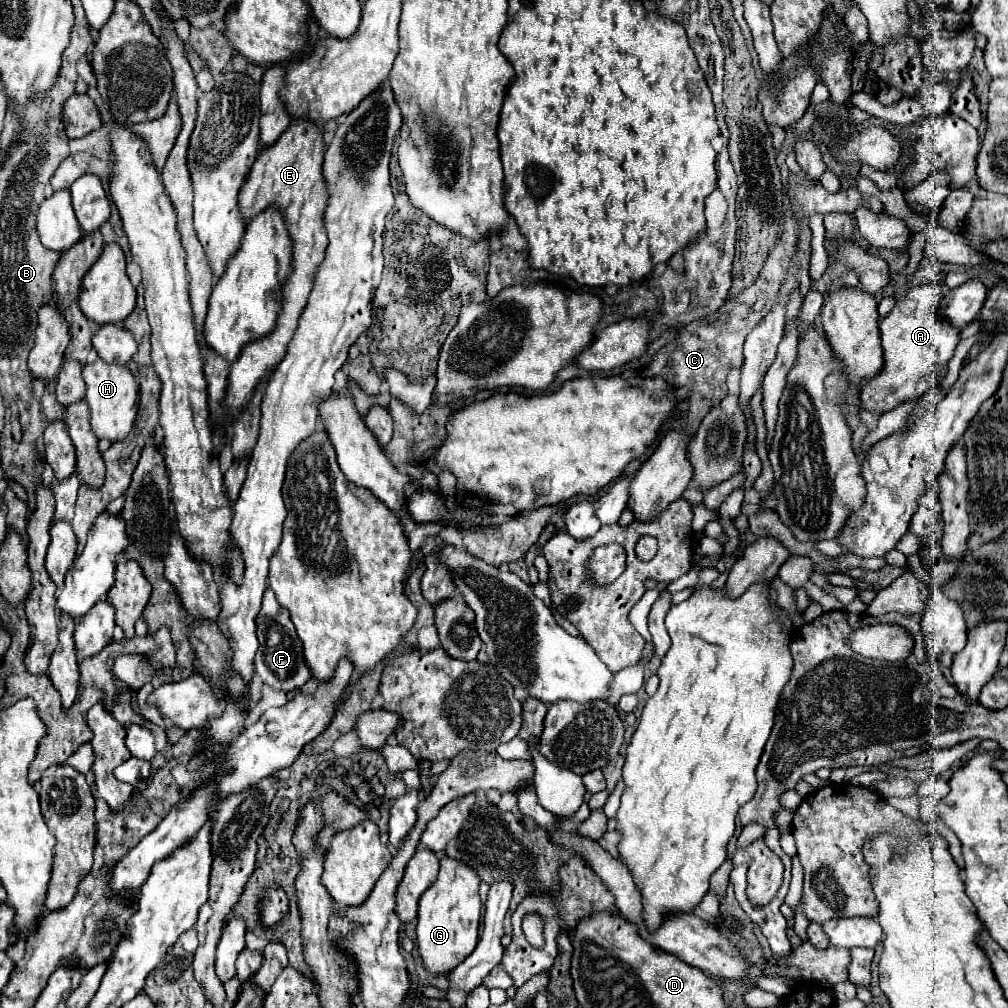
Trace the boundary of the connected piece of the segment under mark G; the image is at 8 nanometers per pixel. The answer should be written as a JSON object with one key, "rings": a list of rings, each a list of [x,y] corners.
{"rings":[[[448,855],[440,857],[440,871],[436,881],[424,891],[418,903],[418,951],[430,973],[452,971],[462,963],[478,943],[478,927],[482,915],[482,899],[478,893],[480,877],[478,871],[452,859]]]}

